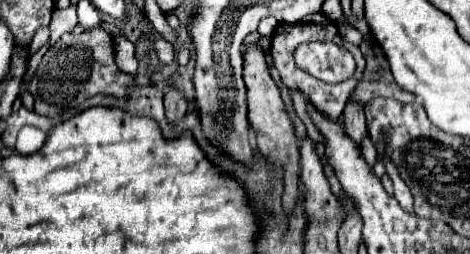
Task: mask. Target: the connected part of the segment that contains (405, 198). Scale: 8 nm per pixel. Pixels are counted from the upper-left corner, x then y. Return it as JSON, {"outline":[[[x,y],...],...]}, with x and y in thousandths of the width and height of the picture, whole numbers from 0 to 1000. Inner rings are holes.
{"outline":[[[817,634],[817,650],[821,650],[821,681],[830,689],[830,705],[834,705],[834,720],[838,720],[838,776],[843,776],[843,791],[851,799],[851,815],[855,815],[864,839],[881,839],[877,768],[872,768],[872,752],[868,752],[868,728],[843,689],[843,657],[834,657],[834,642]]]}

